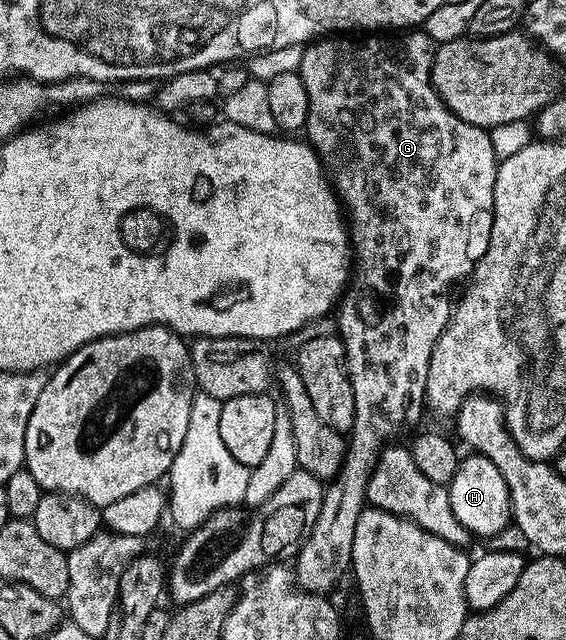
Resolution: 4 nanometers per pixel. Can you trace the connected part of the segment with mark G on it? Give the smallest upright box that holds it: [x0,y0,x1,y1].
[294,29,498,593]

